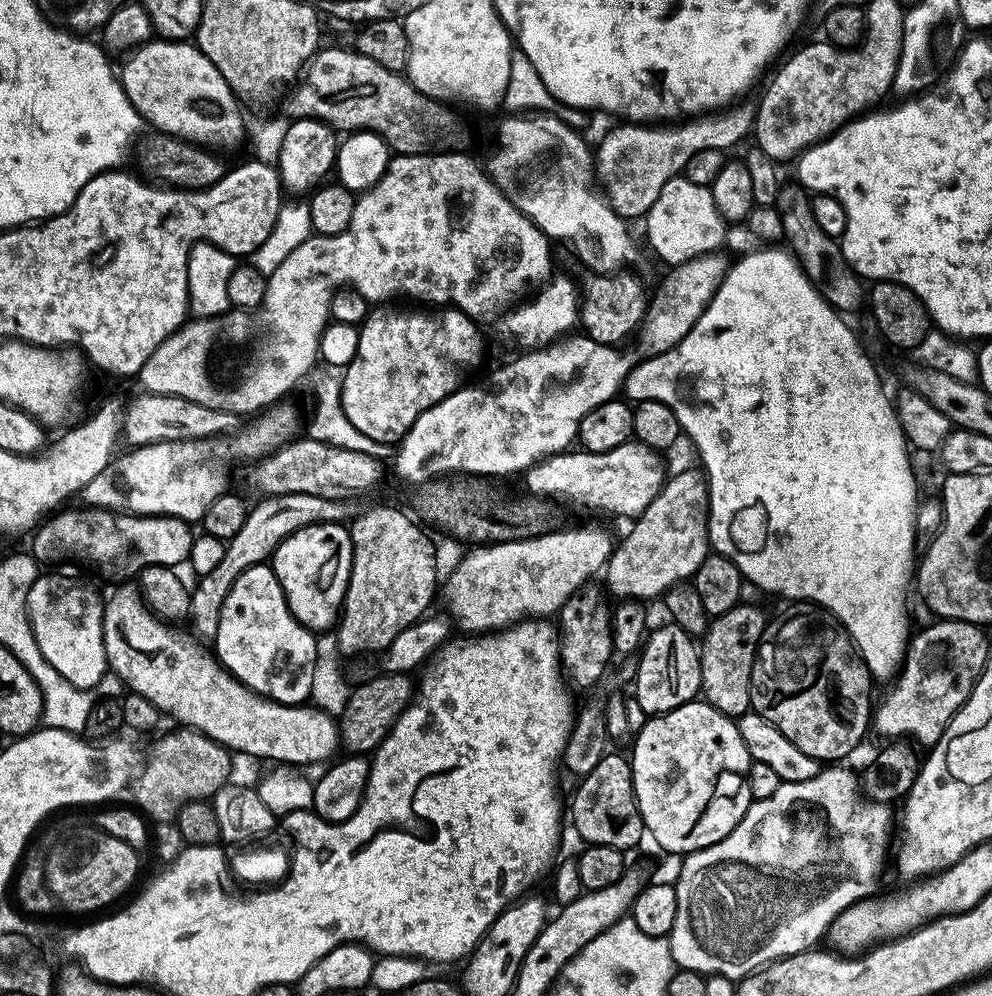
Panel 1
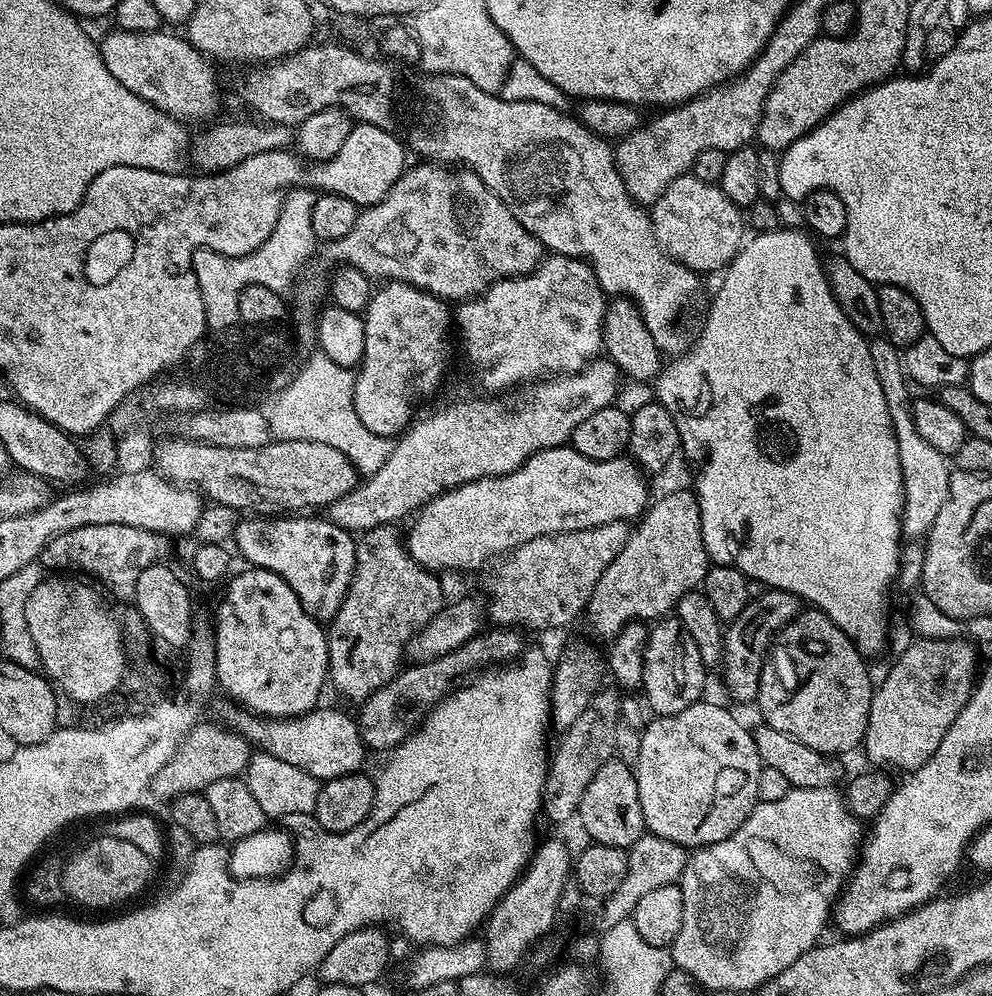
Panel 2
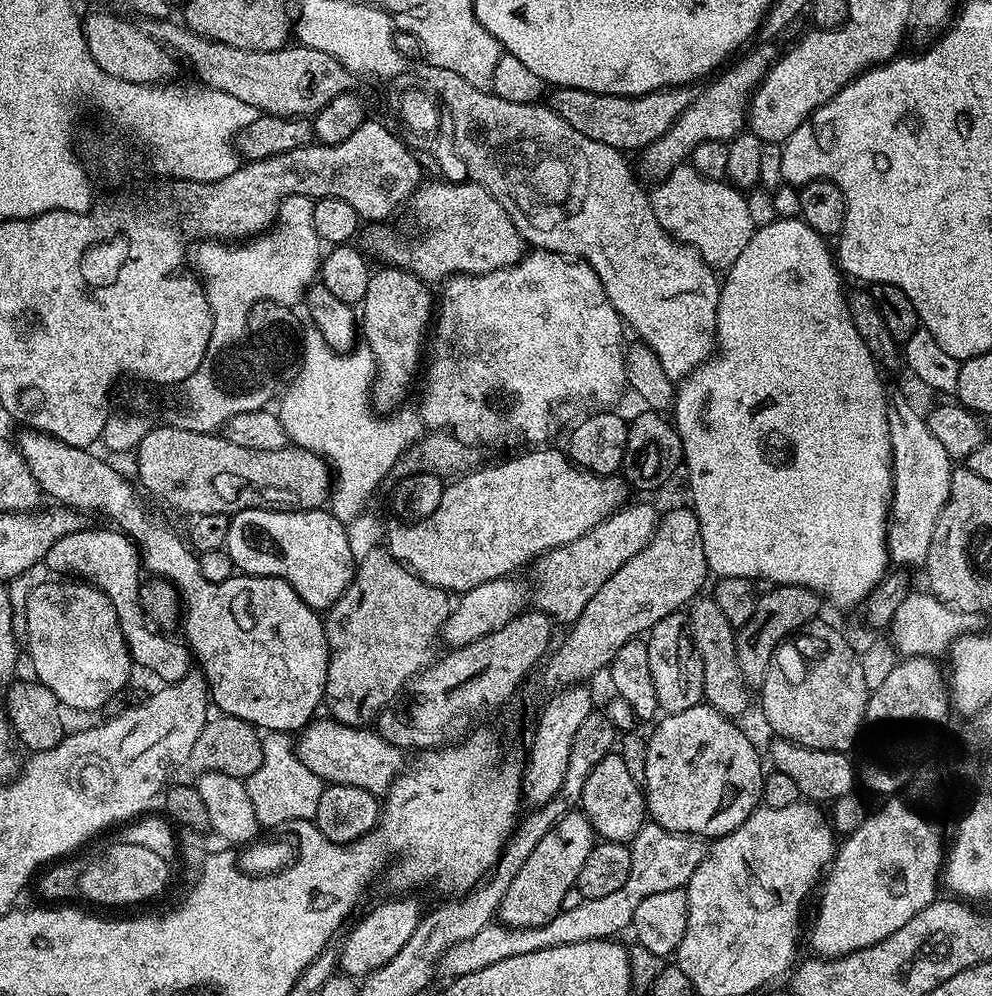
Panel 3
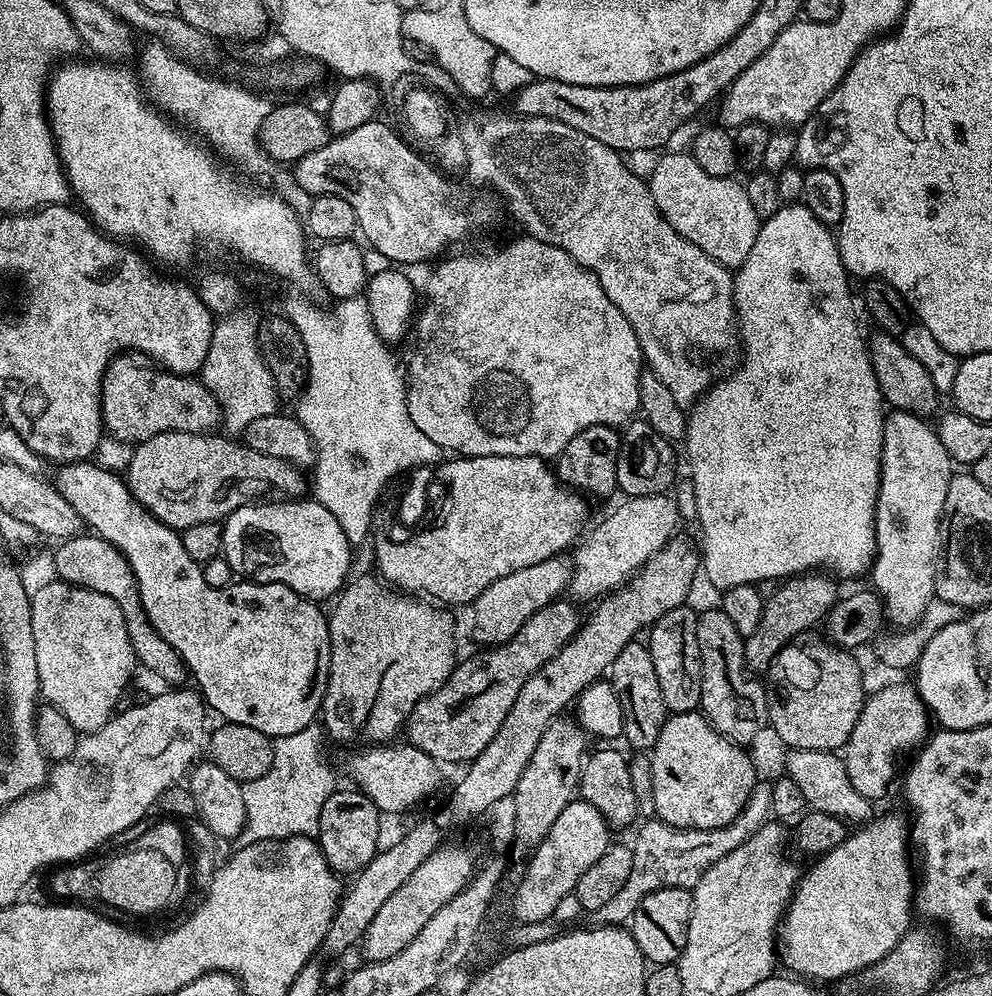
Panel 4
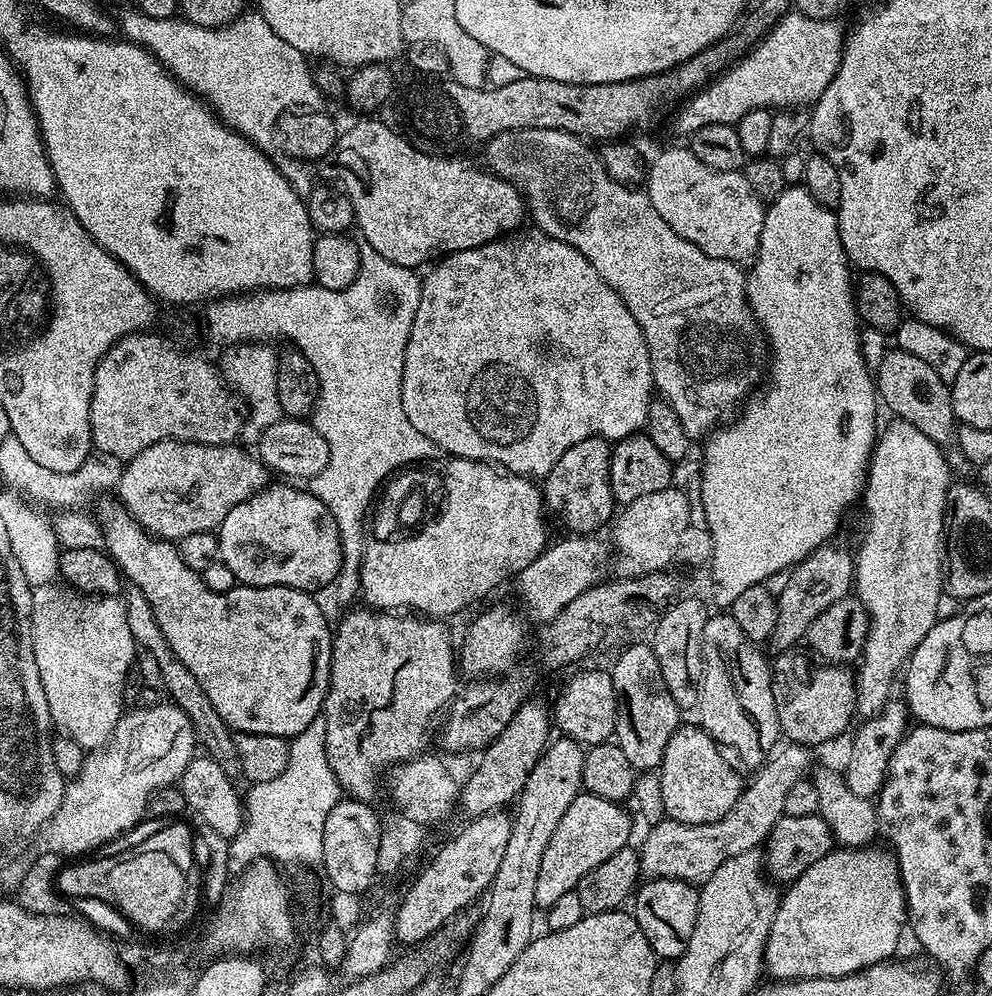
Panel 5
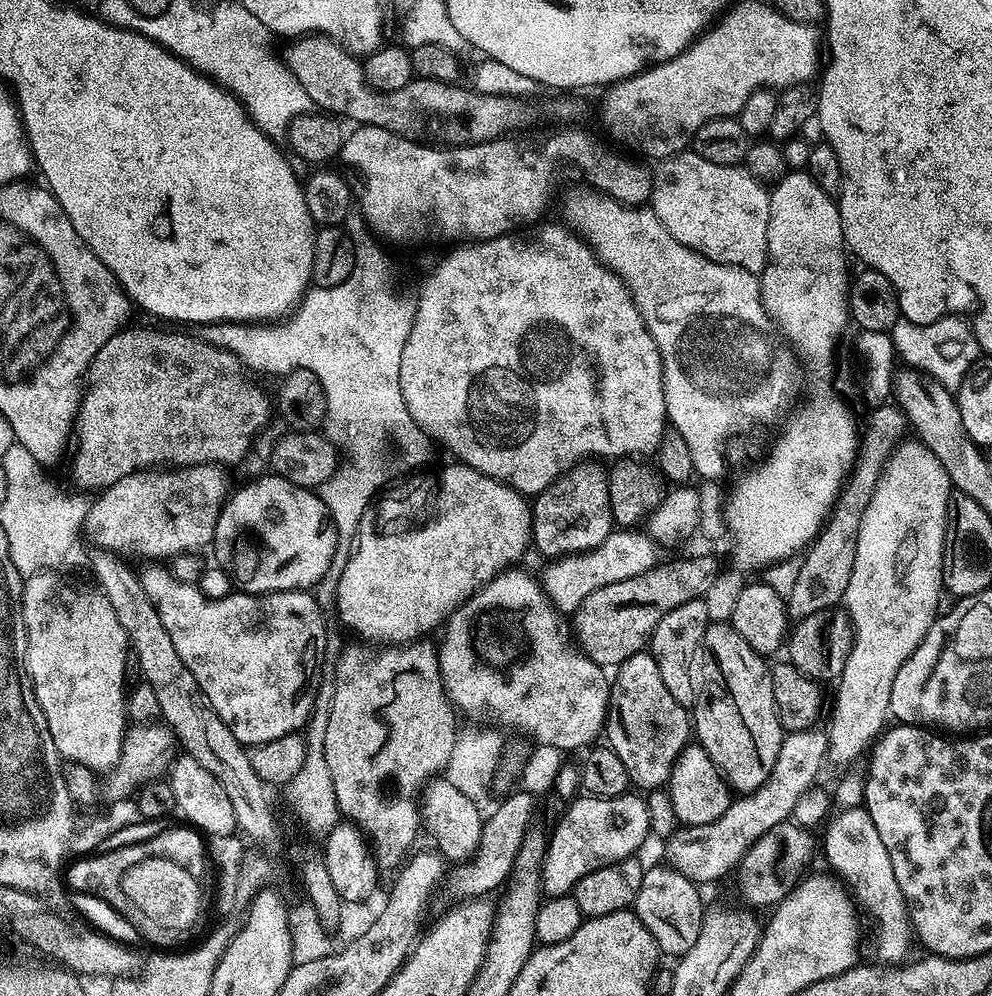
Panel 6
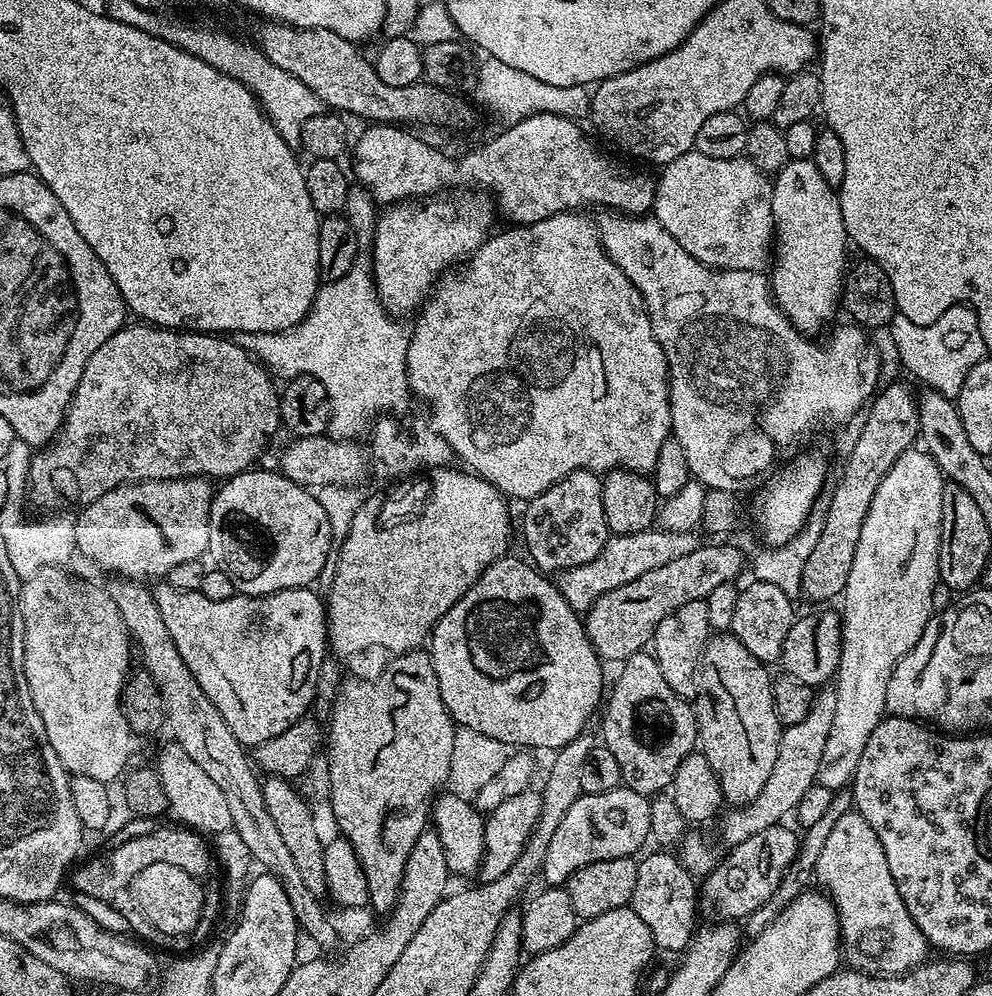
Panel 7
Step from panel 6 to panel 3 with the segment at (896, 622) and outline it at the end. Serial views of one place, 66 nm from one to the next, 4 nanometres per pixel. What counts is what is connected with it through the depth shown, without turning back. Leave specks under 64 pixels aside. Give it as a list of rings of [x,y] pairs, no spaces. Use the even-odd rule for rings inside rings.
[[[896,390],[887,397],[887,425],[892,452],[892,498],[887,523],[889,559],[898,566],[921,565],[927,561],[934,526],[949,500],[954,466],[938,438],[930,432],[923,413],[914,408],[907,396]]]

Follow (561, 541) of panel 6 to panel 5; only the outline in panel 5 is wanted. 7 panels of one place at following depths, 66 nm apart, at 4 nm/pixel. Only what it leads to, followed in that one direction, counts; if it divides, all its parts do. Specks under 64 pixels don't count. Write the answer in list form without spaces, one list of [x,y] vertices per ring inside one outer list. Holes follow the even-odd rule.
[[[601,436],[582,438],[582,442],[574,442],[574,446],[570,446],[570,450],[566,450],[543,477],[542,495],[547,511],[556,512],[557,518],[569,528],[569,533],[592,534],[595,528],[613,519],[617,503],[610,486],[612,449],[613,445]]]

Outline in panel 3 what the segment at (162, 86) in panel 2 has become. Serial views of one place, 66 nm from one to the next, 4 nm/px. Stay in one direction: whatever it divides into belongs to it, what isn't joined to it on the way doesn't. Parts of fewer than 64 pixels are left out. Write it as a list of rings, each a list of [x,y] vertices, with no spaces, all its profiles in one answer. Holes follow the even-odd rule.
[[[96,12],[89,20],[83,21],[82,27],[86,46],[94,62],[98,62],[103,72],[114,78],[124,80],[128,84],[159,85],[167,81],[171,77],[168,75],[176,68],[177,61],[173,53],[163,48],[157,40],[151,40],[139,23],[131,24],[128,20],[119,20],[108,12]]]

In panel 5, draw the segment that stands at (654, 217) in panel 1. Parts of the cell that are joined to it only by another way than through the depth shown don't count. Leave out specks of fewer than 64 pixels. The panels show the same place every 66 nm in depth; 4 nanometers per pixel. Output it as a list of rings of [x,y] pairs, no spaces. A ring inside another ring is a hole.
[[[691,147],[668,148],[647,165],[646,191],[666,226],[710,258],[732,260],[739,265],[755,260],[766,204],[750,190],[743,171],[710,170],[706,162],[698,162]]]

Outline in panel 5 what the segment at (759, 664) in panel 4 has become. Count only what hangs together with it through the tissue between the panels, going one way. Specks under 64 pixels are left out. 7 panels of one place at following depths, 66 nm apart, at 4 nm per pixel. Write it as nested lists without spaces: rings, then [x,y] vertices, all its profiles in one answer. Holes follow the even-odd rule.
[[[829,542],[823,544],[821,548],[816,548],[799,564],[795,565],[789,571],[789,581],[786,588],[778,598],[778,607],[780,613],[776,619],[776,630],[772,633],[771,643],[776,644],[775,651],[777,653],[787,652],[795,649],[796,644],[801,643],[802,638],[807,637],[808,627],[810,622],[814,622],[814,618],[818,618],[818,614],[822,614],[822,610],[826,610],[826,606],[834,606],[834,602],[838,602],[844,596],[849,595],[853,591],[853,571],[854,571],[854,556],[853,553],[847,552],[842,545],[836,544],[837,542]]]

